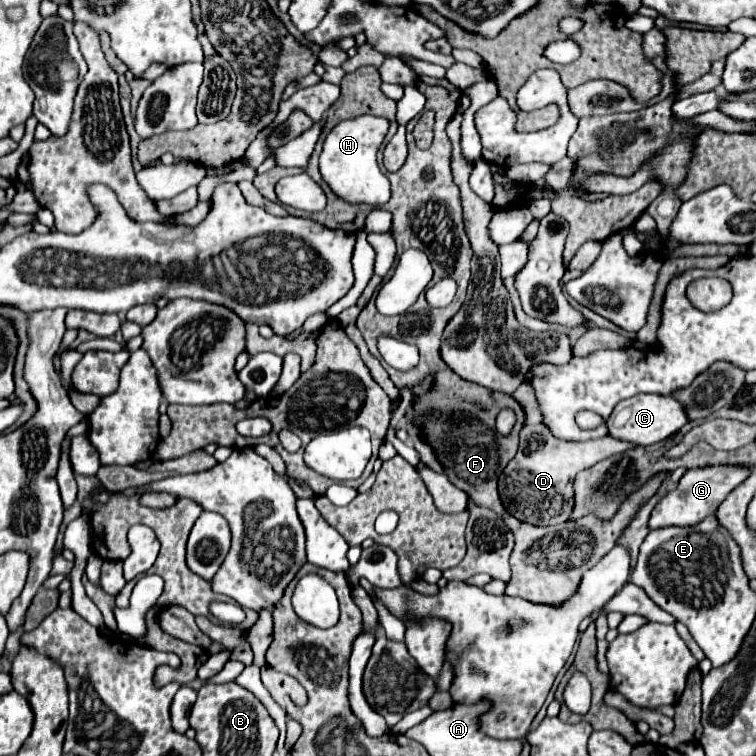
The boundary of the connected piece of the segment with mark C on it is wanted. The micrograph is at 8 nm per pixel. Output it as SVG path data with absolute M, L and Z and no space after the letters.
M636 394L628 400L618 402L612 416L608 418L608 428L610 428L610 436L614 438L628 440L638 446L648 446L648 444L656 444L670 438L686 422L688 422L688 414L680 400L672 396L662 396L662 394Z

